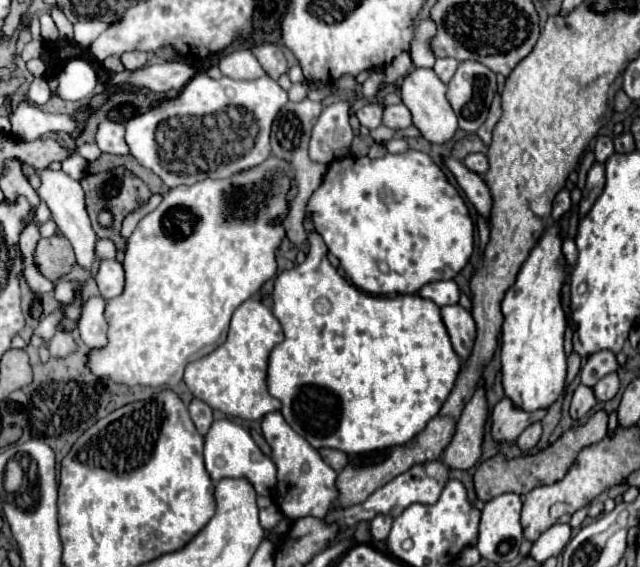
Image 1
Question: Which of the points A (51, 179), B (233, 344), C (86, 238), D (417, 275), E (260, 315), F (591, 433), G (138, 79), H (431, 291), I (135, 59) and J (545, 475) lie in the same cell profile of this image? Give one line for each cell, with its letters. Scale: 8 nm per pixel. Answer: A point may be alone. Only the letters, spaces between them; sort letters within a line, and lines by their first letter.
A C
B E
D
F J
G
H
I

